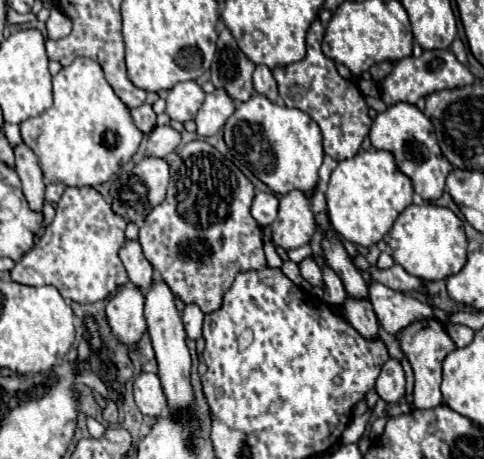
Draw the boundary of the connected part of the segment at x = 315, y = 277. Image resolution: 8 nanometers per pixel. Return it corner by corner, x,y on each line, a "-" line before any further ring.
306,257
306,259
300,263
300,273
302,273
302,277
304,277
310,285
322,287
322,271
320,271
320,267
316,265
314,257

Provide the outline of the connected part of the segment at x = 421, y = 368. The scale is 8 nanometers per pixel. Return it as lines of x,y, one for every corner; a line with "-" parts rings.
416,321
408,325
400,335
398,335
400,347
404,355
408,357
414,375
416,375
416,385
414,385
414,407
416,409
432,409
442,403
442,393
440,393
440,381
442,381
442,361
450,351
456,349
456,343
450,339
446,333
446,327
440,321

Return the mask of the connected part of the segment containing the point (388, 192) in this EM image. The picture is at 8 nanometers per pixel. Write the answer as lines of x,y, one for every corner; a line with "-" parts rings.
358,151
352,159
344,159
330,175
326,189
326,209
332,227
356,245
376,245
390,231
396,217
412,203
412,181
406,177
388,151

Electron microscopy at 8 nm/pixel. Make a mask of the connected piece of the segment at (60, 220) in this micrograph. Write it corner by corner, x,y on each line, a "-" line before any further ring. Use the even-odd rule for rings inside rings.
92,187
66,189
56,205
56,217
46,227
40,241
10,271
12,281
22,285
52,285
64,299
76,303
94,303
108,299
120,283
128,283
118,249
124,243
126,221
112,211
102,193

